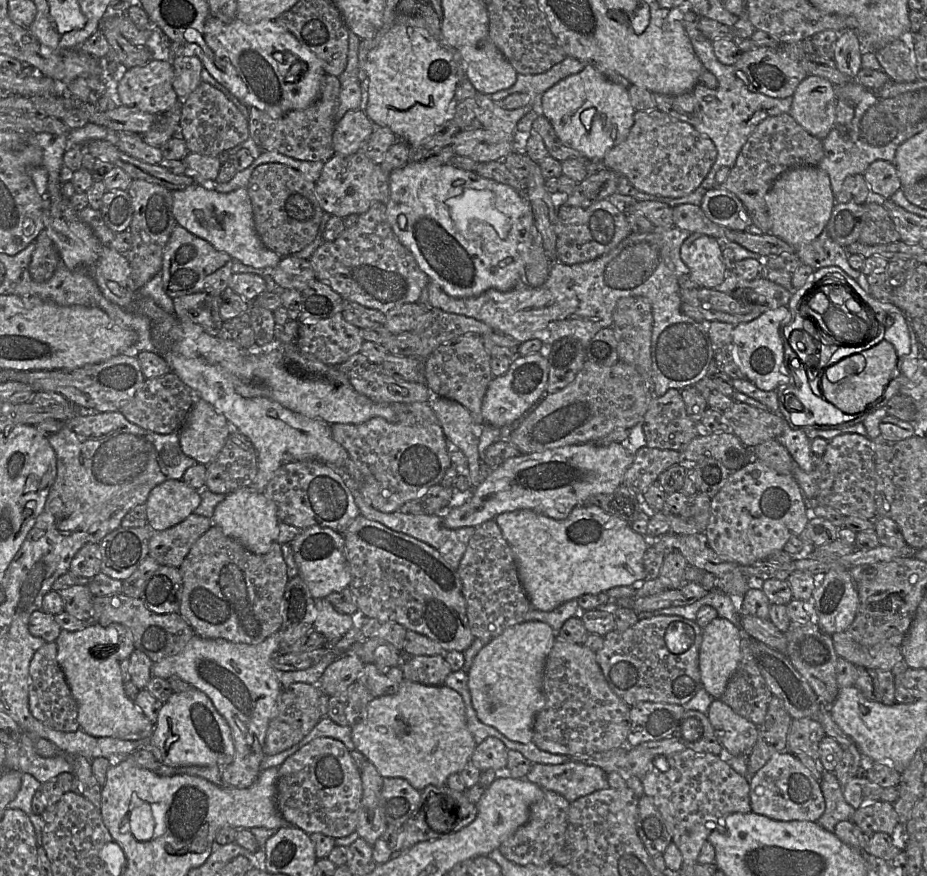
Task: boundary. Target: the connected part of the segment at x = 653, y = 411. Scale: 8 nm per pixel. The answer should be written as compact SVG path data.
M669 389L650 402L641 422L646 446L680 451L698 435L697 423L687 415L680 391Z

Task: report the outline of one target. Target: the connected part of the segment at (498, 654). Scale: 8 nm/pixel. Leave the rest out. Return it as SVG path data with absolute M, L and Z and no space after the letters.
M526 621L507 628L478 652L468 671L467 683L472 705L482 723L492 726L512 741L533 742L533 724L545 705L543 669L555 640L550 625Z

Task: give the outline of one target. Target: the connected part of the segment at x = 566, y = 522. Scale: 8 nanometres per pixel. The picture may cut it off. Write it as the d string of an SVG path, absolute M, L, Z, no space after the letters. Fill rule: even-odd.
M577 506L565 519L554 519L535 510L522 509L501 513L493 520L512 550L523 589L532 608L537 610L552 611L582 595L606 592L617 586L636 588L646 578L643 565L648 547L646 538L633 531L628 522L606 513L598 506Z

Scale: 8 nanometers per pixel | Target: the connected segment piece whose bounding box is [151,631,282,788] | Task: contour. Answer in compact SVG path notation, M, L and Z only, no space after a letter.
M280 632L256 645L233 643L224 639L206 639L194 635L178 653L154 662L152 677L178 676L202 691L226 720L234 743L233 760L220 768L223 786L246 788L258 778L265 754L263 746L271 719L276 713L282 688L272 659L280 653Z

